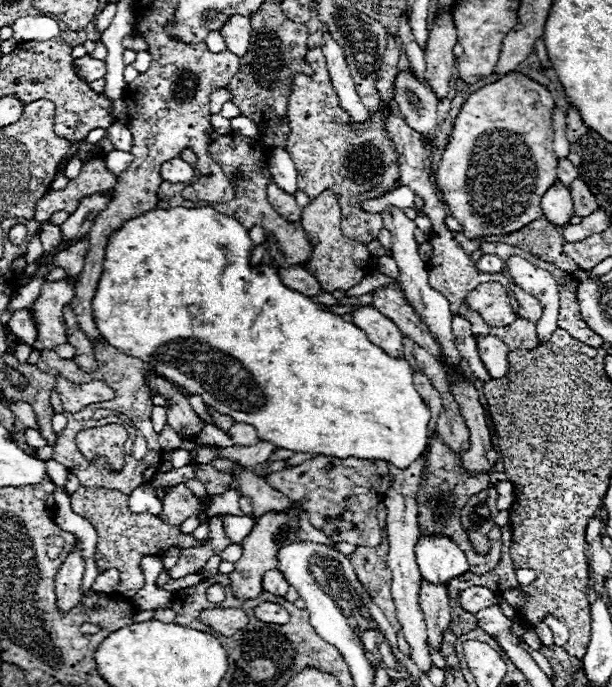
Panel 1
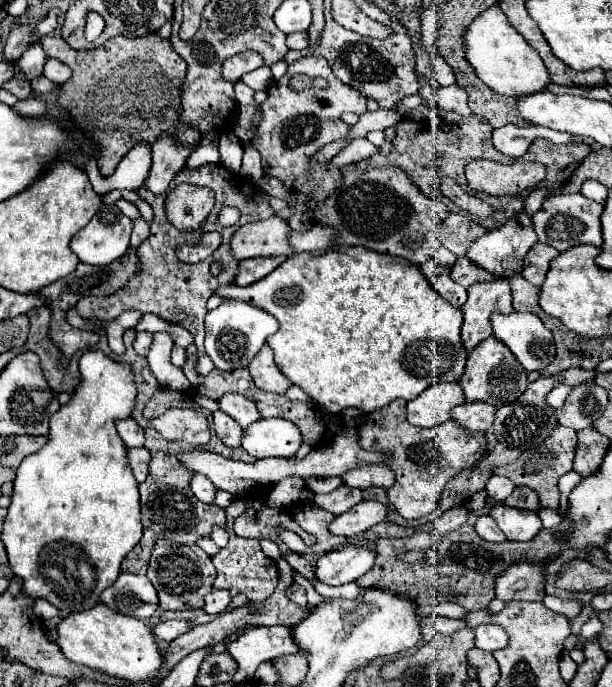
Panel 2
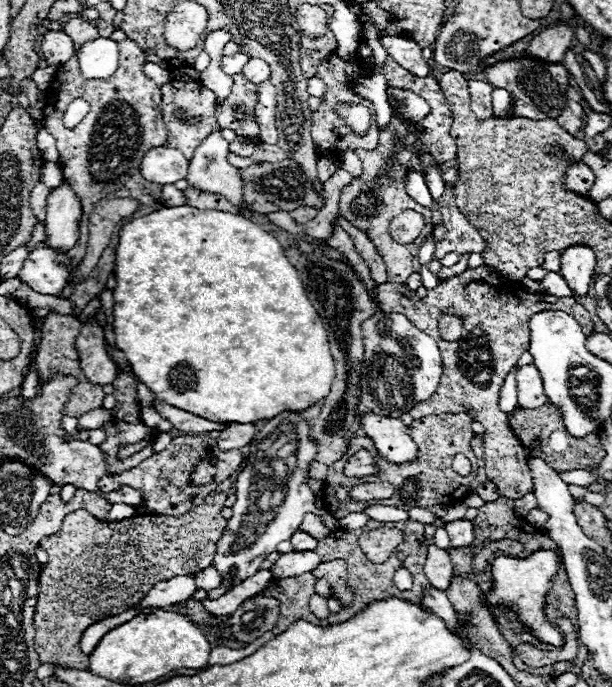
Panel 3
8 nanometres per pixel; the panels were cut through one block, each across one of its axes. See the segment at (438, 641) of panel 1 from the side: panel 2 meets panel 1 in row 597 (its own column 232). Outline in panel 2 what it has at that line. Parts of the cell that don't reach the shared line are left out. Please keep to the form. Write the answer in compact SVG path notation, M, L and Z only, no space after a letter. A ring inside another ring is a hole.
M222 410L214 412L214 426L216 426L216 434L218 438L230 446L230 448L238 448L240 446L240 436L242 436L242 426L238 426L238 422L234 422L228 414L224 414Z

